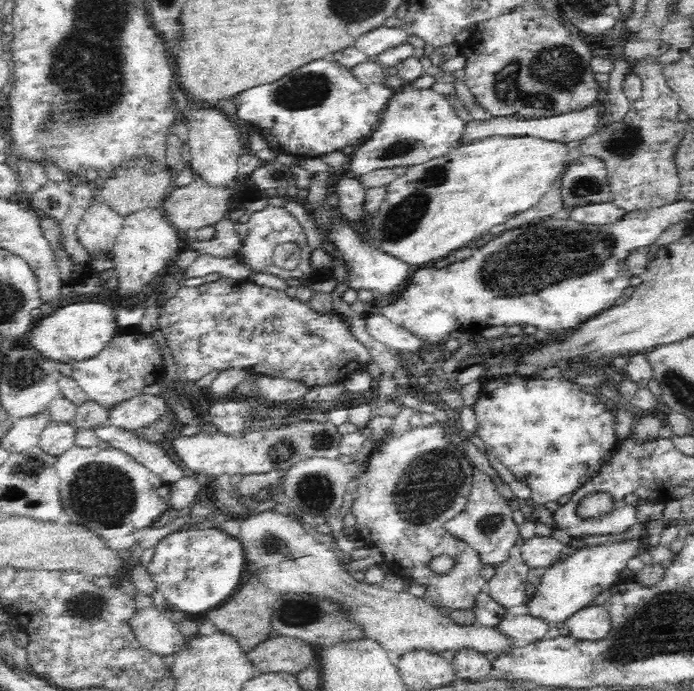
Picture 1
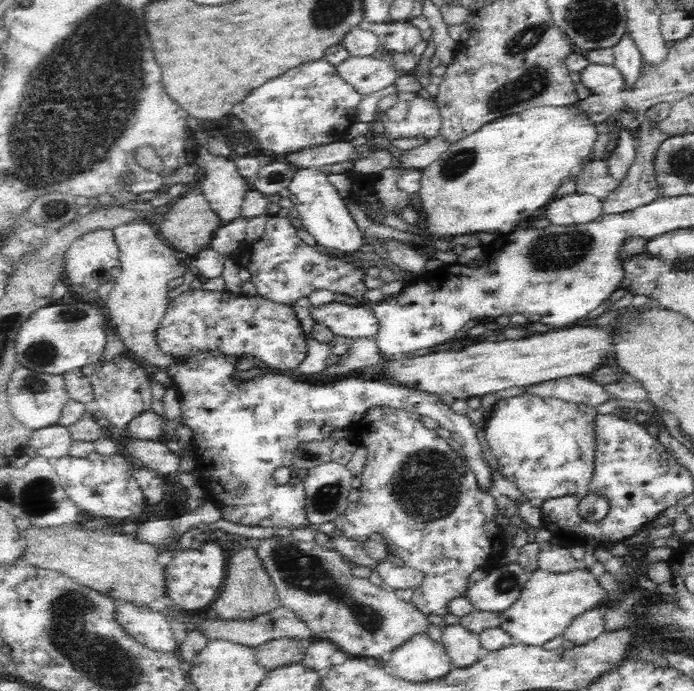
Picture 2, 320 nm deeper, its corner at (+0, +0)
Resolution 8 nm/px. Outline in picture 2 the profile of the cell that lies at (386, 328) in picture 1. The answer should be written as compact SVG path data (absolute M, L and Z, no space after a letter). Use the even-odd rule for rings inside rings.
M334 301L322 307L311 306L310 309L314 320L328 326L335 336L352 340L376 340L379 336L378 319L365 304L348 305Z

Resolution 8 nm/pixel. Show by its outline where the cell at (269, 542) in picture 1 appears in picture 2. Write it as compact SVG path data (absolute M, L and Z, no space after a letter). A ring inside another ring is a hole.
M291 534L259 538L255 553L278 590L280 604L302 617L314 631L316 639L328 640L337 650L346 652L350 657L374 658L381 663L390 660L394 650L410 642L416 634L428 634L430 620L425 612L418 610L412 602L404 602L398 594L389 589L376 586L370 578L358 578L352 574L352 566L337 550L318 545L316 540L302 542Z

